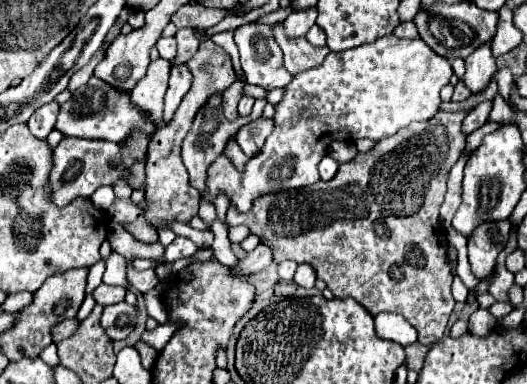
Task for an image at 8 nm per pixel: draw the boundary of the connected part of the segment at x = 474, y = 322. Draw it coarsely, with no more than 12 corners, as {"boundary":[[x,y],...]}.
{"boundary":[[477,309],[469,317],[473,335],[491,333],[497,319],[487,309]]}

